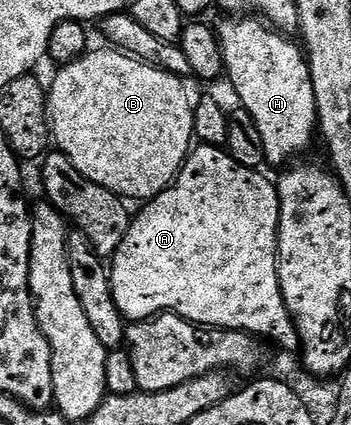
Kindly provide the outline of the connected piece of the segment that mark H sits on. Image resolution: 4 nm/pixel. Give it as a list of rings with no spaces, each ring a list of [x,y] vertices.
[[[229,16],[226,19],[226,22],[221,27],[218,25],[215,30],[225,61],[224,77],[229,78],[230,84],[233,85],[233,90],[241,101],[238,102],[240,109],[253,117],[255,128],[259,128],[259,136],[263,136],[266,163],[270,167],[284,167],[290,161],[288,158],[307,149],[313,142],[313,134],[315,138],[318,133],[315,88],[311,84],[309,63],[302,47],[296,41],[288,42],[284,33],[270,28],[264,21],[253,16],[245,16],[240,20]]]

